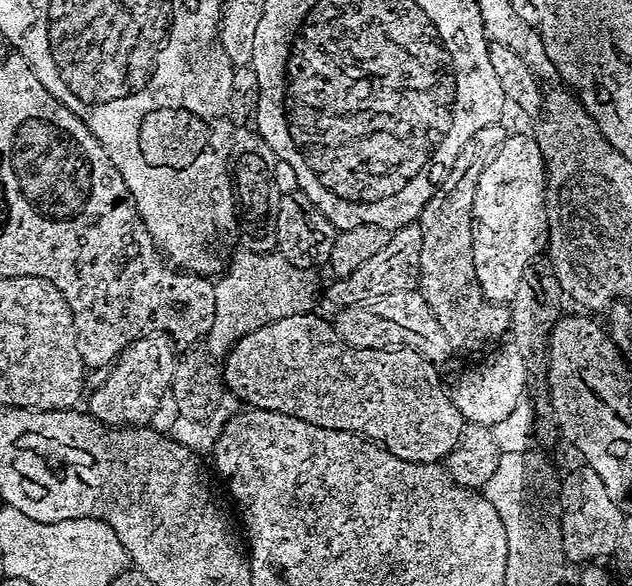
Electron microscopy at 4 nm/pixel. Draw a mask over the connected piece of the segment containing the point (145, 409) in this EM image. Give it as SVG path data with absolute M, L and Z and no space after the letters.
M155 333L144 335L141 339L135 339L120 358L109 368L108 376L104 383L91 395L89 394L86 406L89 414L98 422L110 429L137 429L153 424L154 414L162 403L162 398L167 398L168 392L174 386L176 366L174 367L175 344L169 335Z

